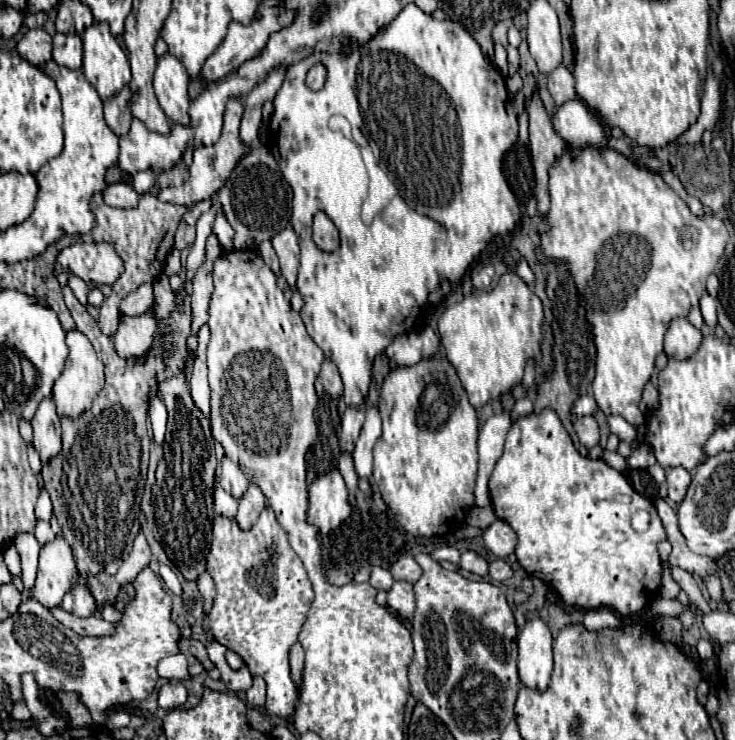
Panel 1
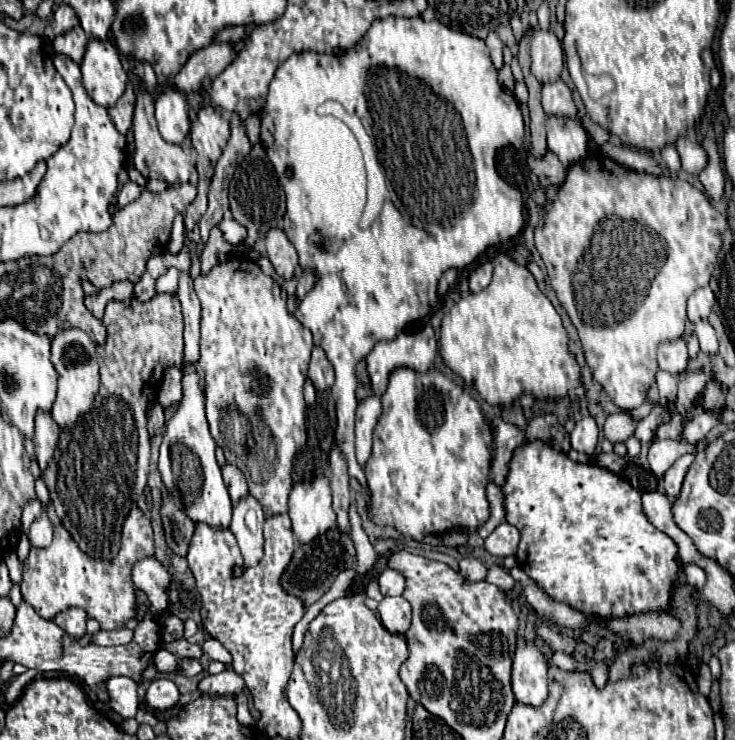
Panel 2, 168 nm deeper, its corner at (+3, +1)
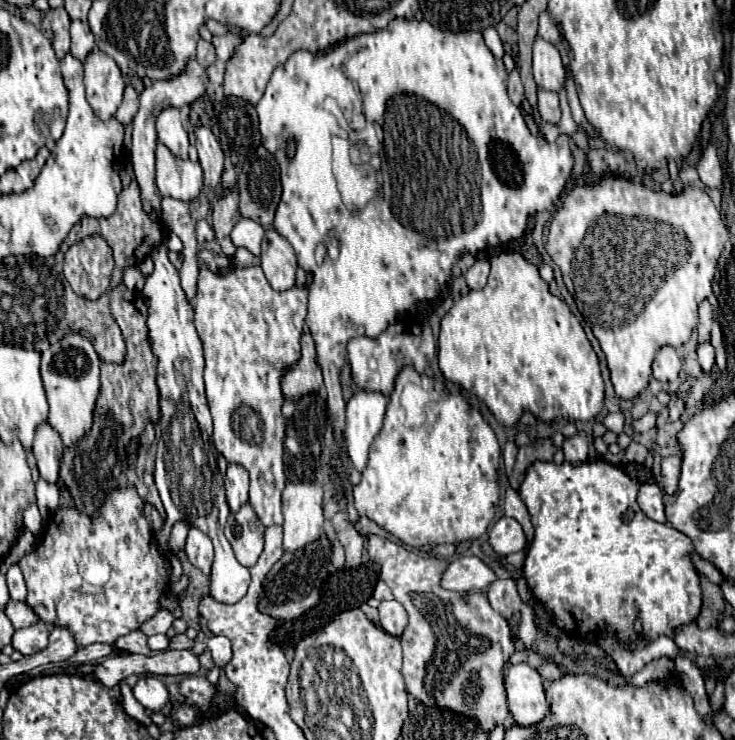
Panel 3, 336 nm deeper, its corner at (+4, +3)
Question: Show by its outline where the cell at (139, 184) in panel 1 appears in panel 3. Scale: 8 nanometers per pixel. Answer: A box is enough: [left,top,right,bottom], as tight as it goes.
[155,142,203,202]

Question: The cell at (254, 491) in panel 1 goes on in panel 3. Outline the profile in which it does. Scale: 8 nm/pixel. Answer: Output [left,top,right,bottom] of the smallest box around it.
[225,504,265,568]

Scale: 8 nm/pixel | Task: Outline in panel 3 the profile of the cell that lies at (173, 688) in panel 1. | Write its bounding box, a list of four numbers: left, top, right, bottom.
[133,676,169,712]

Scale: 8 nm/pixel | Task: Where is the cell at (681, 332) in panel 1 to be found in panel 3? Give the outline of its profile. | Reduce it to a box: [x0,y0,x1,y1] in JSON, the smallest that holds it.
[653,346,681,386]

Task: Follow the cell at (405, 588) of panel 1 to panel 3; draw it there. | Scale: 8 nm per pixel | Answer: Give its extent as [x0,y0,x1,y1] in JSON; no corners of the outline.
[379,600,407,636]

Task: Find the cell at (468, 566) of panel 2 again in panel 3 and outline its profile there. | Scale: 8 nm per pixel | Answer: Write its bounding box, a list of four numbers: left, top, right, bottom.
[441,556,497,592]

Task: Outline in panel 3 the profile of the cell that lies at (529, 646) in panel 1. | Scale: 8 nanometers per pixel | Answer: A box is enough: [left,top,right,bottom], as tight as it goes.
[505,662,547,724]

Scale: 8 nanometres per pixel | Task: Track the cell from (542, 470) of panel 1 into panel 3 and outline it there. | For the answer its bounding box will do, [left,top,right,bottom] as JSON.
[519,460,701,648]

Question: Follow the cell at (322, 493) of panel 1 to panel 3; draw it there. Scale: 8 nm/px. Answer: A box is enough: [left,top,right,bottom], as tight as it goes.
[283,482,323,552]

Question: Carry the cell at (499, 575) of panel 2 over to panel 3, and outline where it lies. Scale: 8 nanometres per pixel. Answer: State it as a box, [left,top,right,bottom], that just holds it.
[487,578,521,618]

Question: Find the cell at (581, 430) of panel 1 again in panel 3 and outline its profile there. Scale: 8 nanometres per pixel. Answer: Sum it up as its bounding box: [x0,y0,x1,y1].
[563,432,589,464]

